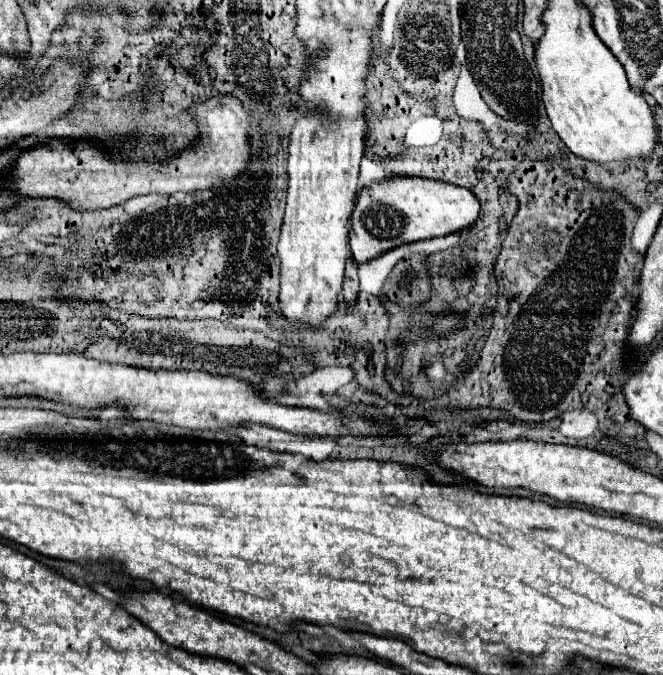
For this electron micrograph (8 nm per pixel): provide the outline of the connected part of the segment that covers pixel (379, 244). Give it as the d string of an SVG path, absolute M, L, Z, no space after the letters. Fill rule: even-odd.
M420 176L382 180L380 184L358 194L356 210L352 214L350 252L356 264L364 264L394 246L448 236L470 228L478 214L480 202L468 188Z

